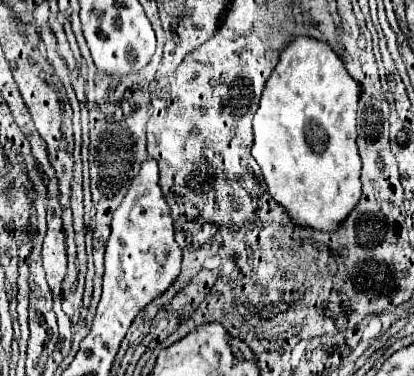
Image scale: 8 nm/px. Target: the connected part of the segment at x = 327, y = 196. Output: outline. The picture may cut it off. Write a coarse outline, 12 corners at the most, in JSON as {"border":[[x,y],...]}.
{"border":[[296,37],[254,115],[252,157],[294,223],[360,199],[358,83]]}

